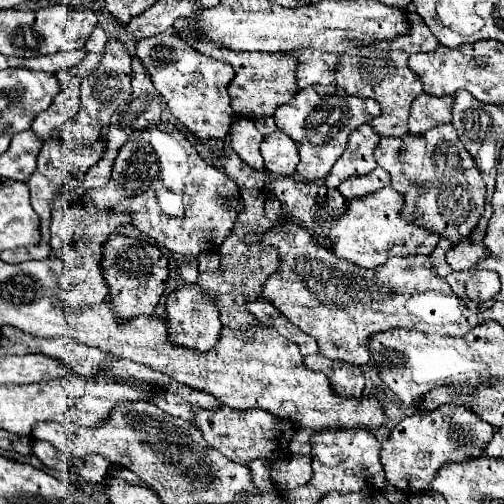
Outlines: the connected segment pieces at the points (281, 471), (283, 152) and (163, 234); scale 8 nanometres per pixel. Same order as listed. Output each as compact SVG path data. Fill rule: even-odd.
M290 455L272 463L272 481L282 489L296 489L306 485L312 477L310 455Z
M276 131L262 141L260 153L264 157L264 169L270 169L282 177L294 175L296 163L300 161L296 143L292 143L292 139L288 139L282 131Z
M164 125L134 131L118 151L112 181L104 189L86 191L82 197L82 203L88 203L88 207L132 213L134 225L146 237L186 257L220 247L234 229L238 215L232 207L234 201L242 201L236 183L220 169L204 163L184 131ZM230 215L232 219L228 219Z

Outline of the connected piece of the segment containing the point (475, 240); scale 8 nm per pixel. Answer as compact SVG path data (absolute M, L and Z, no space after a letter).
M478 225L466 239L462 239L458 245L454 245L446 253L446 261L454 271L468 271L472 269L474 263L484 259L488 255L484 247L484 235L486 235L486 225Z

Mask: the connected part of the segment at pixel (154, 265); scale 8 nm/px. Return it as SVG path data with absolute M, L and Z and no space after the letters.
M112 235L104 245L104 277L110 285L110 297L118 319L130 319L136 315L152 315L168 285L168 259L156 245L148 241Z

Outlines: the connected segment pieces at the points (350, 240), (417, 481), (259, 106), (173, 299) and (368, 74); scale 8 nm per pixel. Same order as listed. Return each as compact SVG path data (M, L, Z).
M384 187L376 193L348 201L348 207L344 209L344 213L334 215L332 221L328 223L328 229L326 225L322 225L322 231L320 231L320 221L316 221L316 235L328 241L330 251L336 257L348 259L364 269L372 269L384 263L388 257L396 257L396 255L398 257L430 255L438 243L438 237L406 223L400 217L402 207L404 207L404 195L400 195L398 191L392 191L392 187Z
M442 405L432 413L416 413L402 419L382 443L380 461L388 483L404 493L428 491L430 473L436 473L438 467L446 461L460 461L472 455L482 455L488 439L492 439L494 427L484 423L480 417L466 409L456 409L454 405Z
M190 43L196 51L200 51L206 57L224 61L232 65L234 79L228 85L228 95L232 99L232 109L242 117L266 117L272 115L272 111L288 103L288 99L296 93L294 83L294 71L296 71L296 59L290 53L250 53L250 51L232 51L228 47L220 47L218 43Z
M198 285L172 291L166 301L166 317L168 317L170 339L176 345L184 345L184 347L198 349L198 351L210 351L220 337L222 323L218 317L218 309L210 303L208 295L198 289Z
M412 13L412 31L408 35L384 43L370 43L368 47L356 47L356 51L346 51L340 55L336 83L350 95L368 97L380 103L382 113L368 121L380 137L404 137L408 135L408 115L412 101L422 93L420 79L408 69L408 57L418 51L434 51L436 47L436 37L430 33L420 15Z

